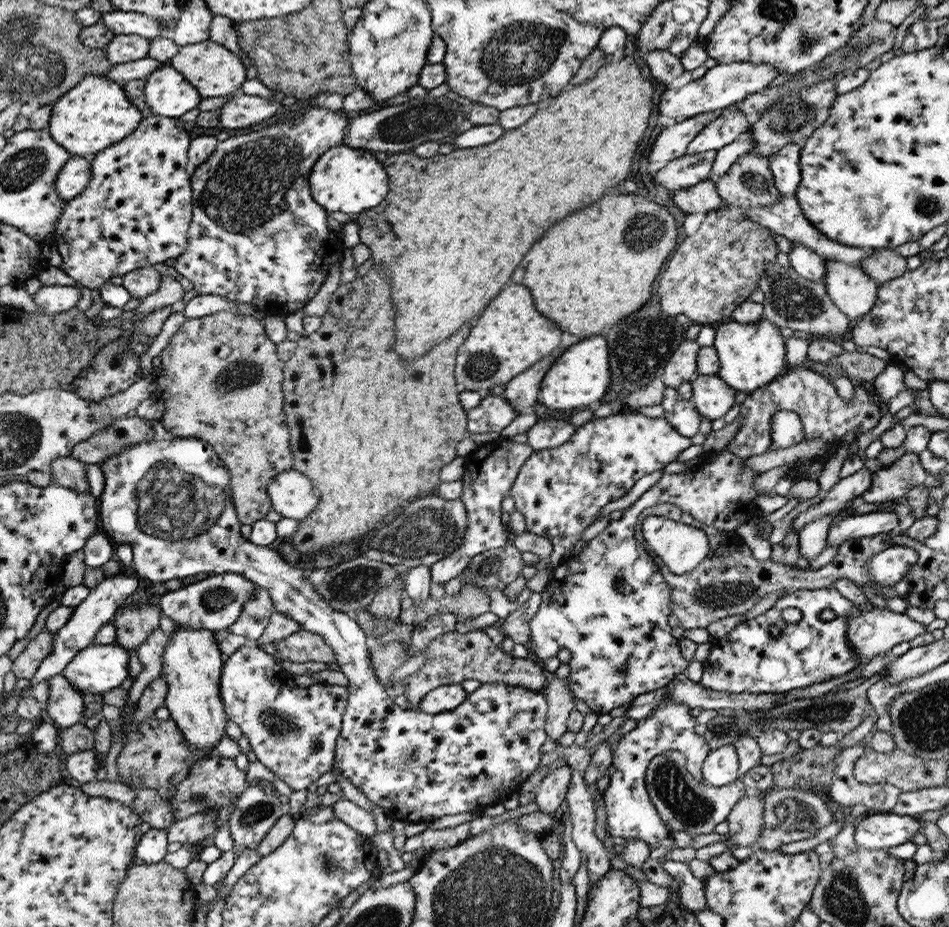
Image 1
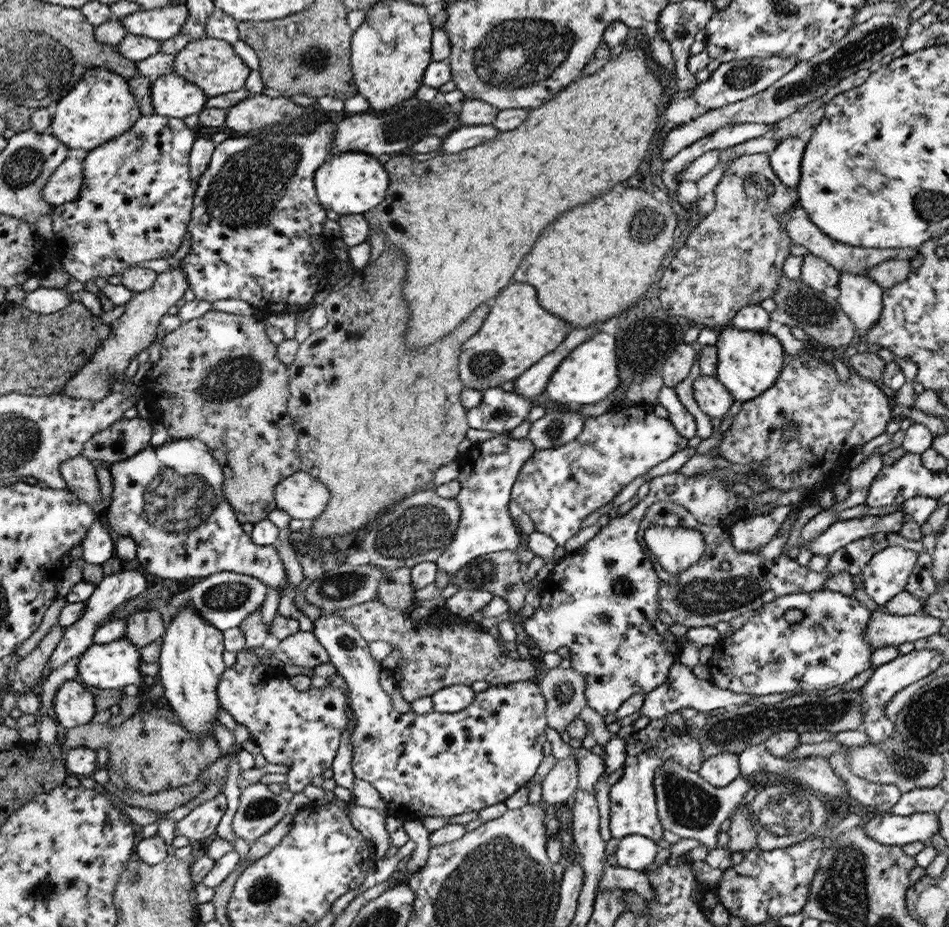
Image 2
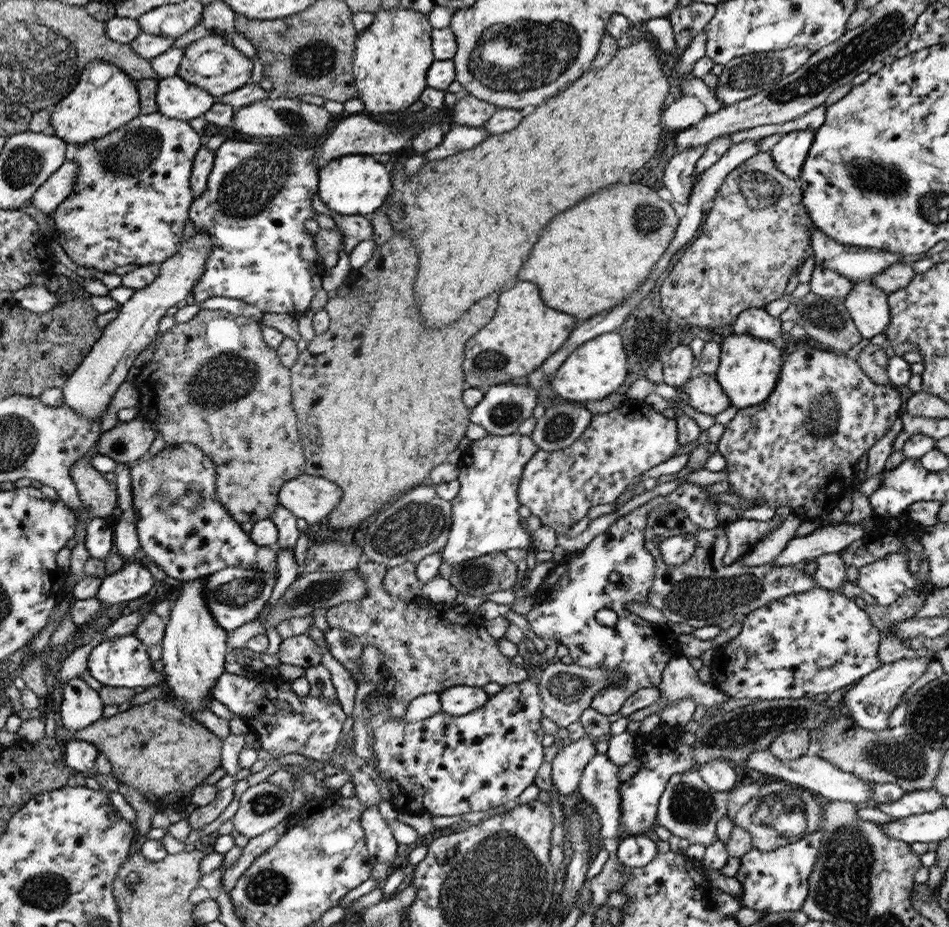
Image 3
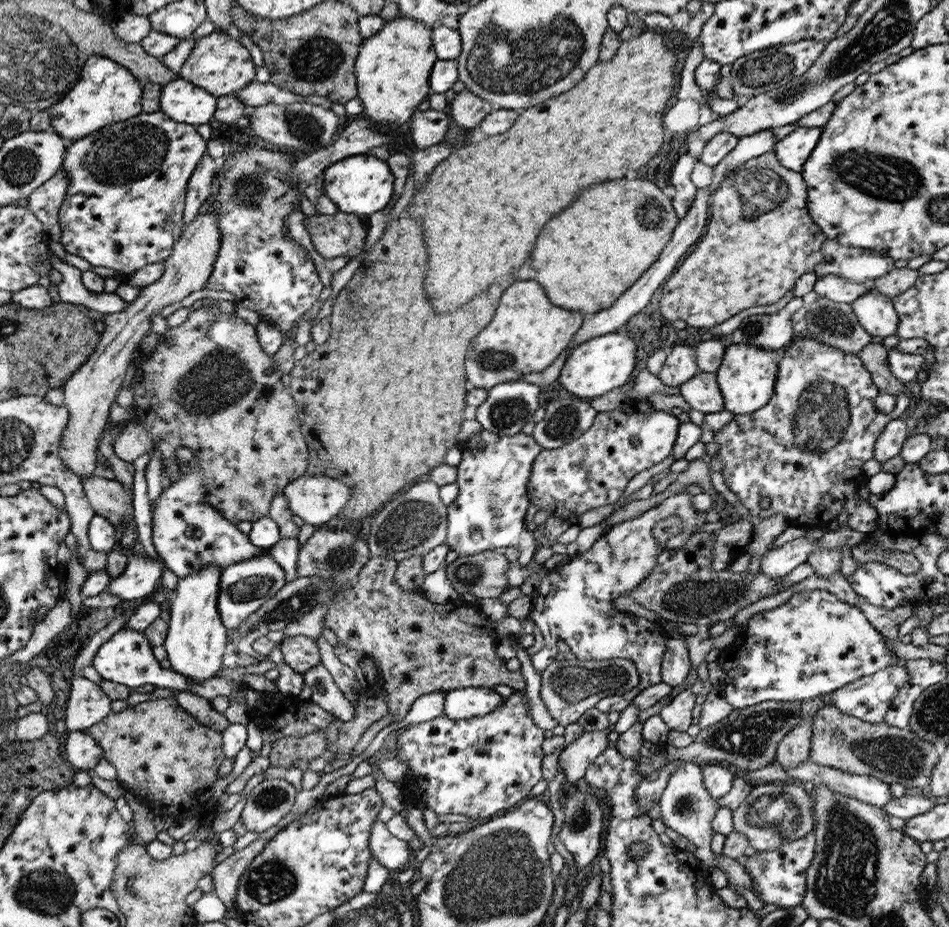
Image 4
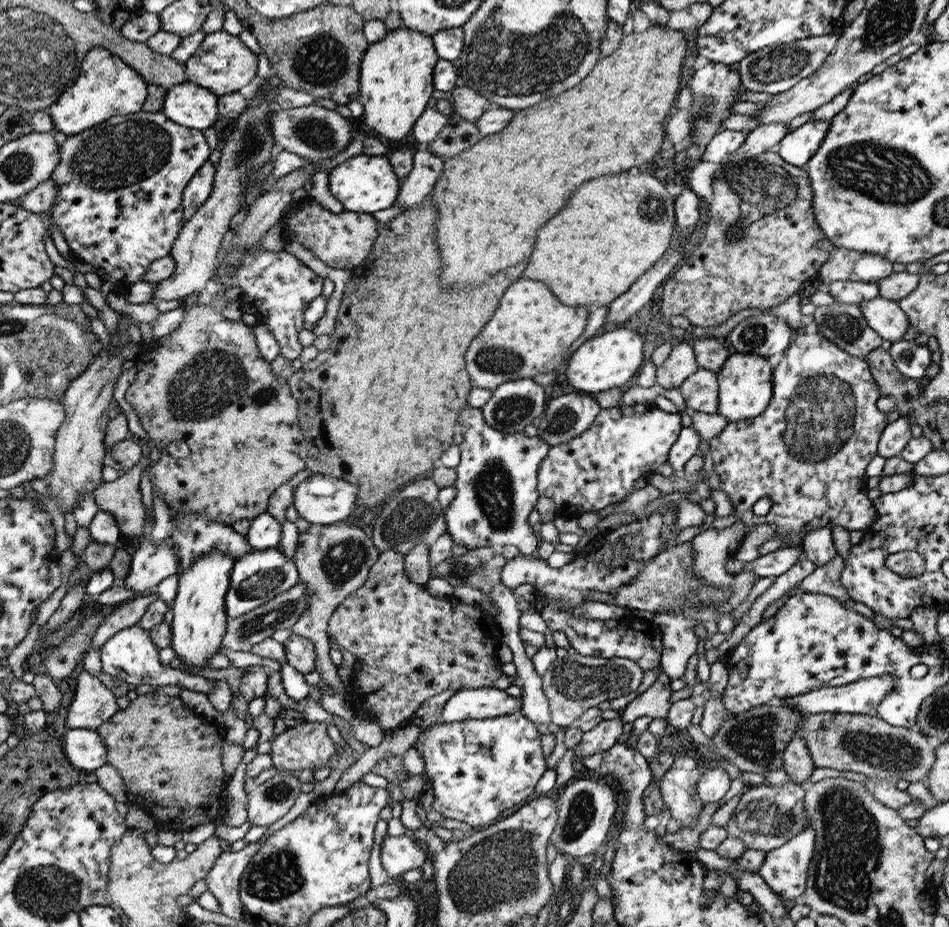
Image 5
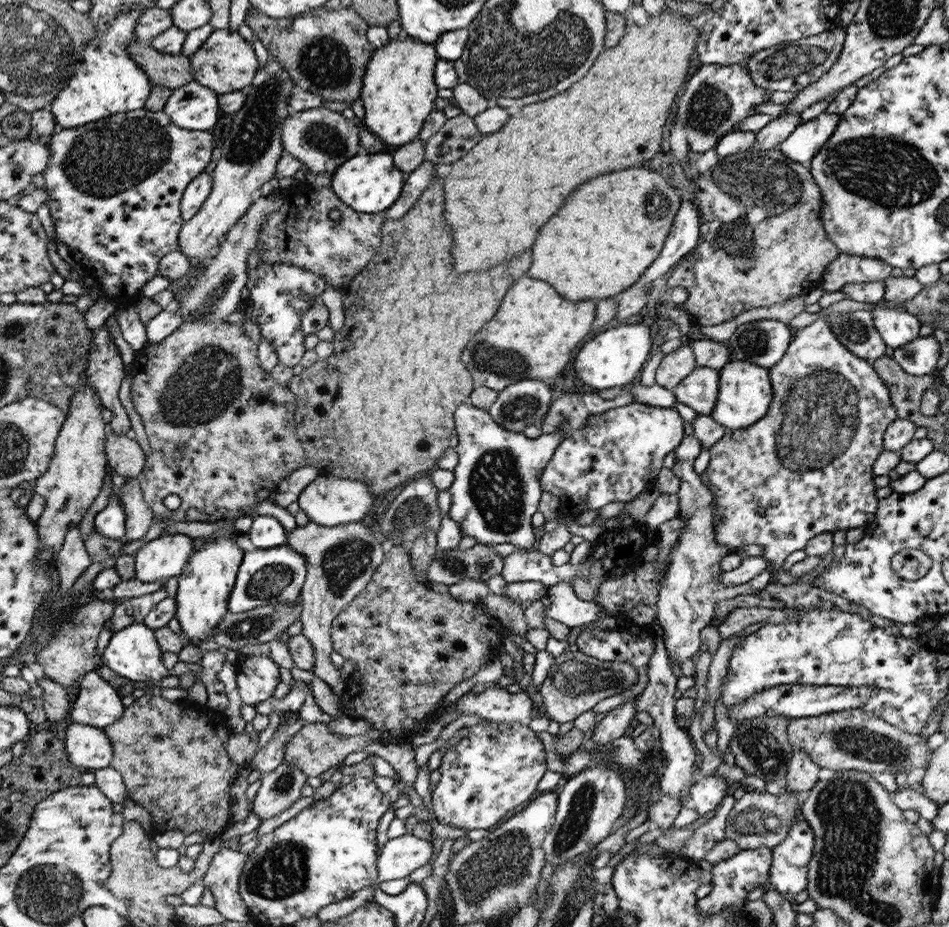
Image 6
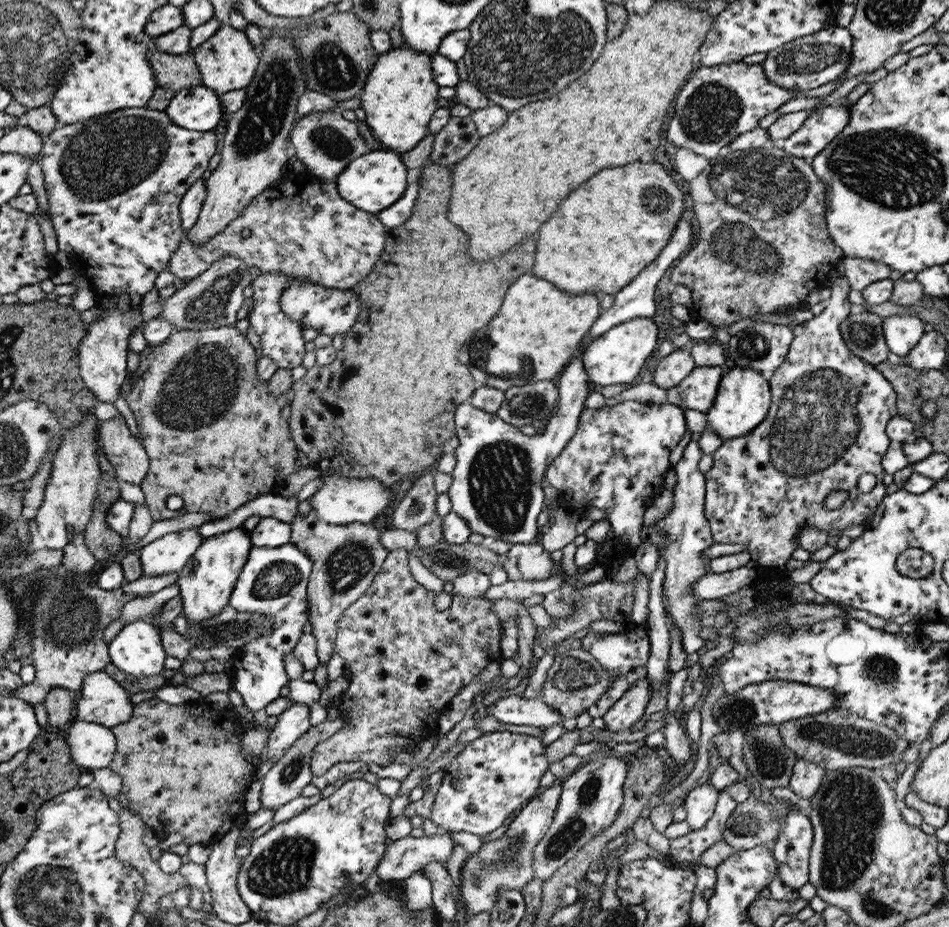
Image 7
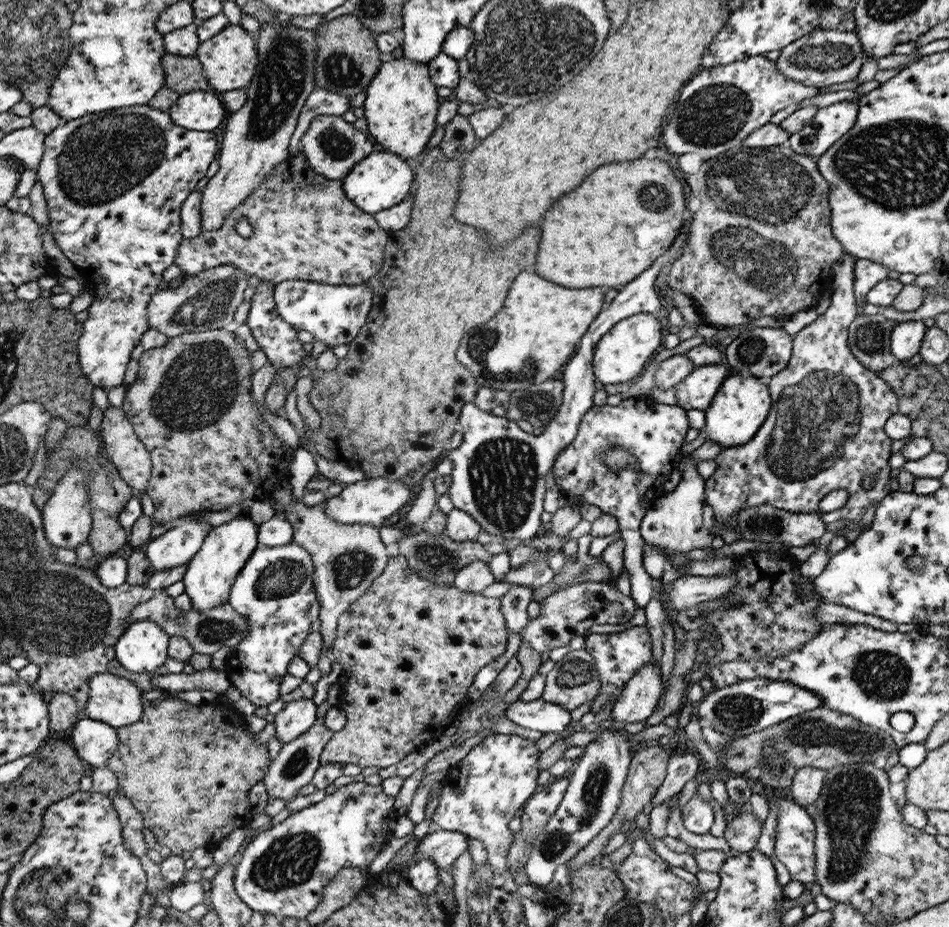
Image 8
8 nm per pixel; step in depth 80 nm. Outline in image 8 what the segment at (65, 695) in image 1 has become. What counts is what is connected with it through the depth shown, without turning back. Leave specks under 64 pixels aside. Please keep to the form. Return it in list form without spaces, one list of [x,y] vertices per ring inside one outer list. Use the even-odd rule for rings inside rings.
[[[109,673],[97,675],[91,681],[89,700],[83,712],[86,717],[105,721],[106,724],[113,725],[114,728],[119,729],[140,720],[142,707],[149,703],[149,701],[142,698],[144,692],[146,690],[142,690],[141,686],[134,685],[134,682],[125,677],[114,676]]]

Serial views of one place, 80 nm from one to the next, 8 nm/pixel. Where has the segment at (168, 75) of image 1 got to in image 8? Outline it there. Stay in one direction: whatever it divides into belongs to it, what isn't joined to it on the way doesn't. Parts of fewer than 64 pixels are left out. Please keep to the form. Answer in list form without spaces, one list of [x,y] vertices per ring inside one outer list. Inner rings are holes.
[[[190,91],[182,93],[168,111],[182,128],[212,132],[226,116],[222,103],[215,91]]]

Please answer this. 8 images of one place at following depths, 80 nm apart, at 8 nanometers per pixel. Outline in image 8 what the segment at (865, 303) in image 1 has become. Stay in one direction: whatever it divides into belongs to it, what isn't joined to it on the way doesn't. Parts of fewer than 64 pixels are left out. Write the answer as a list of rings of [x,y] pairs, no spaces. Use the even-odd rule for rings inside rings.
[[[920,320],[901,321],[893,327],[890,350],[896,357],[897,363],[902,363],[921,349],[920,345],[928,329]]]

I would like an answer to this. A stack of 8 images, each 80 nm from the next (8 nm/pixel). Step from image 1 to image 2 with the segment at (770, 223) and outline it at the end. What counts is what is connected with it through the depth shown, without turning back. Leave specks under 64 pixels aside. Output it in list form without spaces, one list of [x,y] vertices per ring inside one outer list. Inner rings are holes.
[[[794,206],[786,214],[781,216],[781,224],[783,228],[788,233],[788,236],[797,242],[800,246],[808,248],[814,256],[818,258],[823,258],[831,264],[836,270],[840,272],[849,272],[854,274],[867,274],[869,268],[880,264],[888,259],[911,259],[917,256],[918,252],[910,249],[903,248],[893,248],[893,249],[873,249],[873,248],[864,248],[864,247],[854,247],[848,246],[835,240],[832,240],[828,235],[824,234],[811,220],[810,217],[806,214],[806,211],[801,208],[801,206]]]

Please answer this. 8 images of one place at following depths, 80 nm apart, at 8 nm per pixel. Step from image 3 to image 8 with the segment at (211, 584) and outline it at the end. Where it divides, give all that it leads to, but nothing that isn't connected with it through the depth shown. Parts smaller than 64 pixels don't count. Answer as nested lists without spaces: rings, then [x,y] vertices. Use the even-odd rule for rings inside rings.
[[[294,542],[276,547],[260,545],[230,591],[227,604],[234,608],[236,614],[246,618],[248,624],[251,623],[252,630],[243,642],[235,646],[231,656],[226,658],[223,671],[228,675],[230,686],[240,690],[240,694],[256,707],[267,707],[278,699],[280,683],[287,675],[290,660],[299,654],[306,638],[312,632],[310,624],[321,618],[321,600],[318,598],[313,580],[315,571],[313,558],[310,557],[309,550],[303,546]]]

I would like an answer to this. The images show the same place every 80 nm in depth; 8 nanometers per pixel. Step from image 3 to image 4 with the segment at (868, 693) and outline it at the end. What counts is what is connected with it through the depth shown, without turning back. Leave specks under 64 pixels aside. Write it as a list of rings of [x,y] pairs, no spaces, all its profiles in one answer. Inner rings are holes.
[[[890,666],[890,668],[884,668],[875,674],[860,678],[834,692],[821,695],[819,698],[823,700],[824,704],[834,705],[843,713],[856,716],[860,720],[882,722],[886,711],[891,706],[891,700],[894,700],[896,693],[904,688],[908,681],[910,681],[910,674],[904,666]]]

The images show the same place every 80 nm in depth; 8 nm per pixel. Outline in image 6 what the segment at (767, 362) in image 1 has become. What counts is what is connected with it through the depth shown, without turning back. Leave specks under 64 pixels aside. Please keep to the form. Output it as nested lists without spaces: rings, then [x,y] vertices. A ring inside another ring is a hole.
[[[730,359],[719,369],[719,375],[717,401],[710,414],[713,419],[728,431],[736,431],[758,422],[766,414],[773,397],[767,368],[745,360]]]

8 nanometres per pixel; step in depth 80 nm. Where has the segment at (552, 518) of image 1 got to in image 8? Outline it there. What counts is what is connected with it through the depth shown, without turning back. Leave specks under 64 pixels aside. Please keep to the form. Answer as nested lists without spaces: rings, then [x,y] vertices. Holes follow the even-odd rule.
[[[642,396],[642,397],[631,397],[629,399],[623,399],[623,401],[618,404],[618,406],[591,406],[590,410],[586,412],[586,414],[582,417],[582,422],[580,423],[577,435],[574,437],[574,440],[556,457],[554,464],[552,465],[552,474],[554,474],[554,480],[559,487],[566,495],[567,501],[566,505],[575,505],[576,502],[582,502],[582,504],[593,504],[594,506],[598,506],[602,512],[607,512],[608,514],[613,514],[616,518],[619,519],[619,527],[617,528],[618,533],[620,533],[620,537],[622,537],[622,541],[625,543],[625,550],[624,550],[624,566],[626,571],[629,574],[630,582],[632,584],[632,600],[635,602],[638,607],[644,609],[648,604],[649,601],[653,598],[654,591],[653,585],[655,584],[655,580],[653,579],[646,570],[644,570],[644,565],[642,565],[642,558],[643,558],[643,546],[644,540],[640,534],[640,525],[644,518],[644,515],[647,513],[647,510],[653,505],[655,502],[664,496],[664,488],[663,484],[666,480],[666,477],[675,469],[678,464],[680,455],[678,455],[680,447],[684,442],[684,437],[686,436],[686,432],[689,429],[689,422],[687,417],[687,410],[684,408],[680,408],[678,405],[670,405],[670,404],[660,404],[654,398]],[[613,448],[625,448],[632,456],[637,458],[637,463],[626,465],[623,469],[613,471],[610,470],[610,467],[607,465],[605,461],[605,456],[609,450]]]

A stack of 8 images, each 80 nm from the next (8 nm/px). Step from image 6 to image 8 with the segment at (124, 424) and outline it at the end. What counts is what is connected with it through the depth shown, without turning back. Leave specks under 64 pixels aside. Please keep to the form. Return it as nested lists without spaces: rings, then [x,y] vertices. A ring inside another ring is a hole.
[[[150,105],[137,107],[122,107],[112,110],[98,112],[98,114],[88,114],[84,118],[63,122],[50,134],[45,136],[44,153],[37,168],[37,182],[42,184],[45,202],[49,212],[50,228],[60,250],[71,260],[80,270],[90,287],[93,297],[92,305],[87,309],[88,319],[84,322],[84,331],[80,339],[80,363],[82,371],[93,381],[94,386],[100,386],[105,391],[109,391],[114,386],[123,385],[126,364],[130,362],[132,350],[142,339],[142,336],[150,328],[148,306],[153,298],[153,294],[163,287],[163,272],[177,258],[181,246],[182,234],[180,234],[180,206],[184,206],[196,184],[206,176],[206,170],[210,162],[216,158],[218,152],[218,142],[212,132],[197,132],[193,129],[182,128],[173,121],[169,111],[162,111],[152,108]]]

